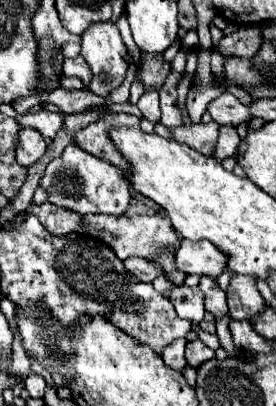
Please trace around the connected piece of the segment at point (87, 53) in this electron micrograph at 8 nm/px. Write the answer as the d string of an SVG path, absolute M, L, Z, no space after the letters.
M91 24L81 36L81 56L93 70L89 90L107 96L115 90L127 72L127 46L115 24Z

